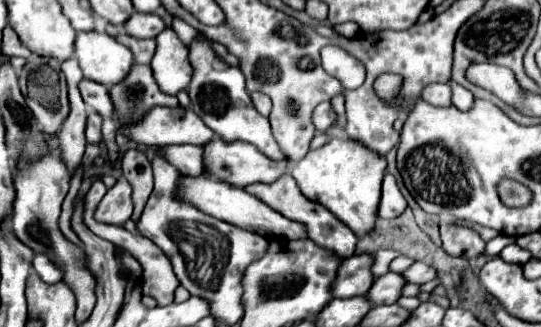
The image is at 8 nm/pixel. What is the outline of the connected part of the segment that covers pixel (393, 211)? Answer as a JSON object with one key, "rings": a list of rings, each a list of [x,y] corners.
{"rings":[[[385,174],[383,180],[383,192],[381,192],[381,204],[379,204],[379,216],[381,218],[395,218],[399,214],[403,214],[403,210],[407,208],[407,200],[401,194],[393,174]]]}

